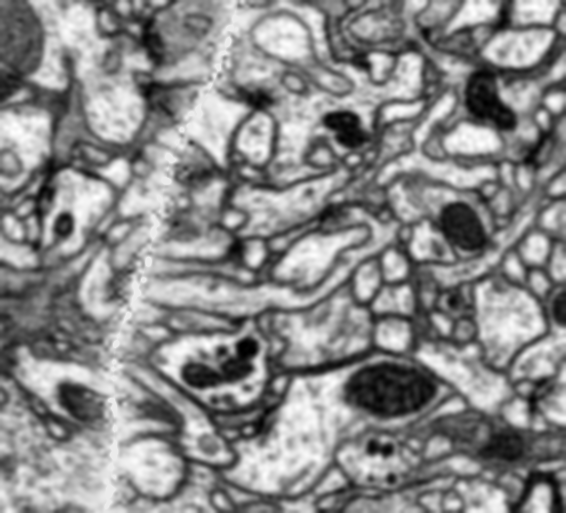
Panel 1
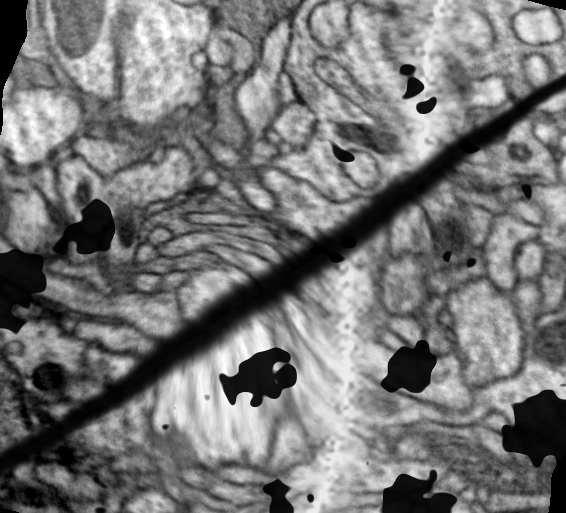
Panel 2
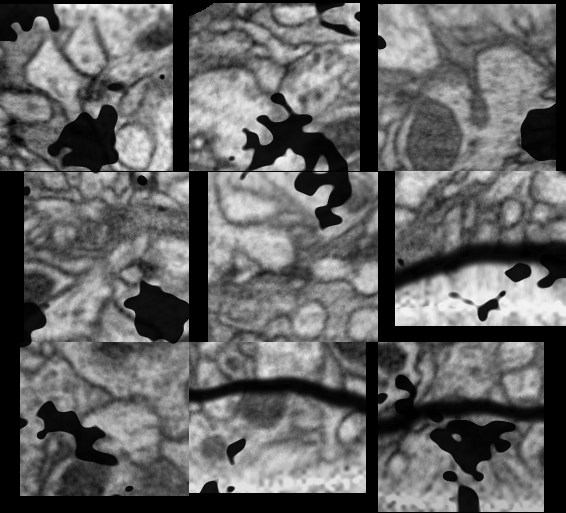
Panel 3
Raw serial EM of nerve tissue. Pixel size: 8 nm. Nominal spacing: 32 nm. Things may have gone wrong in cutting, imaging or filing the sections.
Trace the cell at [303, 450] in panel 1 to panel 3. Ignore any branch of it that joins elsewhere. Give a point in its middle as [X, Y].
[226, 104]

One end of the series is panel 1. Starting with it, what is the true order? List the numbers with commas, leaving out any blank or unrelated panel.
1, 3, 2

